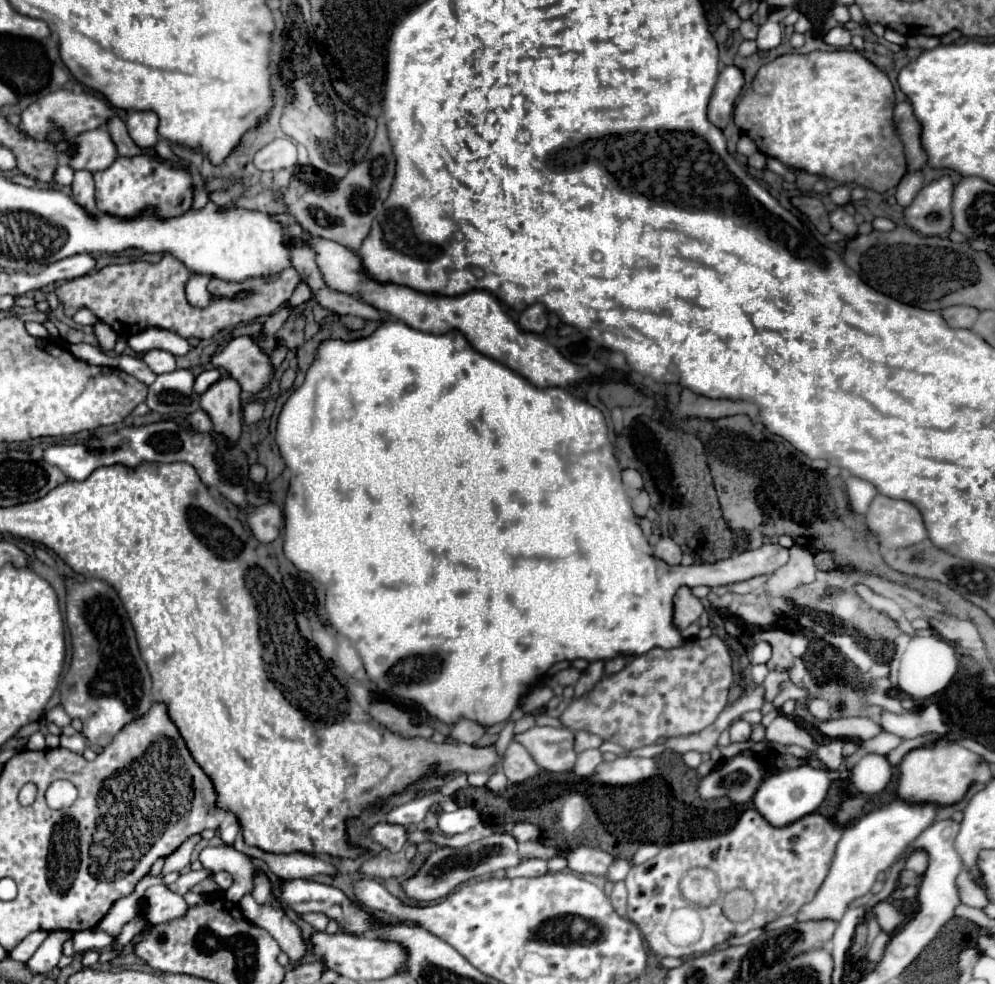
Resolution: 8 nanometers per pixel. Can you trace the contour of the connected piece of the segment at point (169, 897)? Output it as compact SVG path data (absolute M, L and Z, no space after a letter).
M164 884L150 886L144 892L144 896L150 900L150 922L152 924L162 924L166 920L178 918L188 908L184 898L174 894L174 892L170 892L168 886L164 886Z

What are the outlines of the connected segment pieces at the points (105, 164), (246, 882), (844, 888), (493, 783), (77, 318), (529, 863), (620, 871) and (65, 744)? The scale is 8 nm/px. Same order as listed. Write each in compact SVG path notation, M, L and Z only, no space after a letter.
M106 128L90 130L90 132L76 136L74 144L76 144L76 154L70 156L68 160L74 170L82 170L82 168L90 172L106 170L118 158L116 146Z
M206 848L200 852L200 862L204 868L212 872L226 870L234 876L234 884L224 892L226 900L238 902L244 894L252 892L252 876L256 874L256 866L242 852L230 848Z
M892 800L856 818L850 826L844 828L842 838L836 846L830 872L820 890L816 892L816 896L796 914L798 920L802 922L802 920L832 918L838 922L846 912L848 904L870 892L876 876L880 872L886 872L904 854L908 844L914 842L914 838L918 838L918 834L934 822L934 816L936 816L936 804L932 802L910 804L904 800Z
M496 772L492 778L490 778L490 782L486 784L492 792L496 792L496 794L500 794L500 792L504 792L506 790L506 786L508 786L508 780L506 780L506 776L502 774L502 772Z
M82 308L80 314L74 314L74 316L72 316L72 320L74 320L76 324L80 324L80 326L94 326L94 324L98 322L98 318L96 318L88 308Z
M526 860L514 868L508 868L506 870L506 878L518 878L518 876L542 876L548 872L548 866L546 866L546 860Z
M614 860L612 866L610 866L608 872L606 872L606 880L608 880L608 882L624 880L626 874L628 874L628 870L630 870L630 864L628 864L626 860Z
M60 734L60 746L62 746L62 748L68 748L68 750L72 750L72 752L82 754L84 748L86 748L86 742L84 742L84 736L82 736L82 734L74 734L74 736L64 736L64 734Z

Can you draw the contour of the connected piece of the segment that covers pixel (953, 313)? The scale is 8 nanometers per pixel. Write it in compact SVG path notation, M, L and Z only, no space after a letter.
M950 306L942 310L942 316L950 328L972 328L978 318L978 310L972 306Z

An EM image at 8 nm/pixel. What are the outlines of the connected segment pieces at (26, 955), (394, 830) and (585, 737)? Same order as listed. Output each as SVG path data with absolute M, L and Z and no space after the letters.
M40 930L40 932L32 932L32 934L28 934L12 952L10 952L10 956L12 956L12 960L20 960L20 962L26 962L26 960L30 960L32 958L32 954L38 950L38 946L46 940L46 932L44 930Z
M382 822L382 824L372 826L368 830L368 834L376 844L384 846L390 852L400 852L406 844L406 828L404 826L392 826L392 824Z
M576 732L576 742L574 742L574 750L576 752L582 752L582 750L588 750L588 748L598 748L604 740L598 738L596 734L590 734L590 732Z

